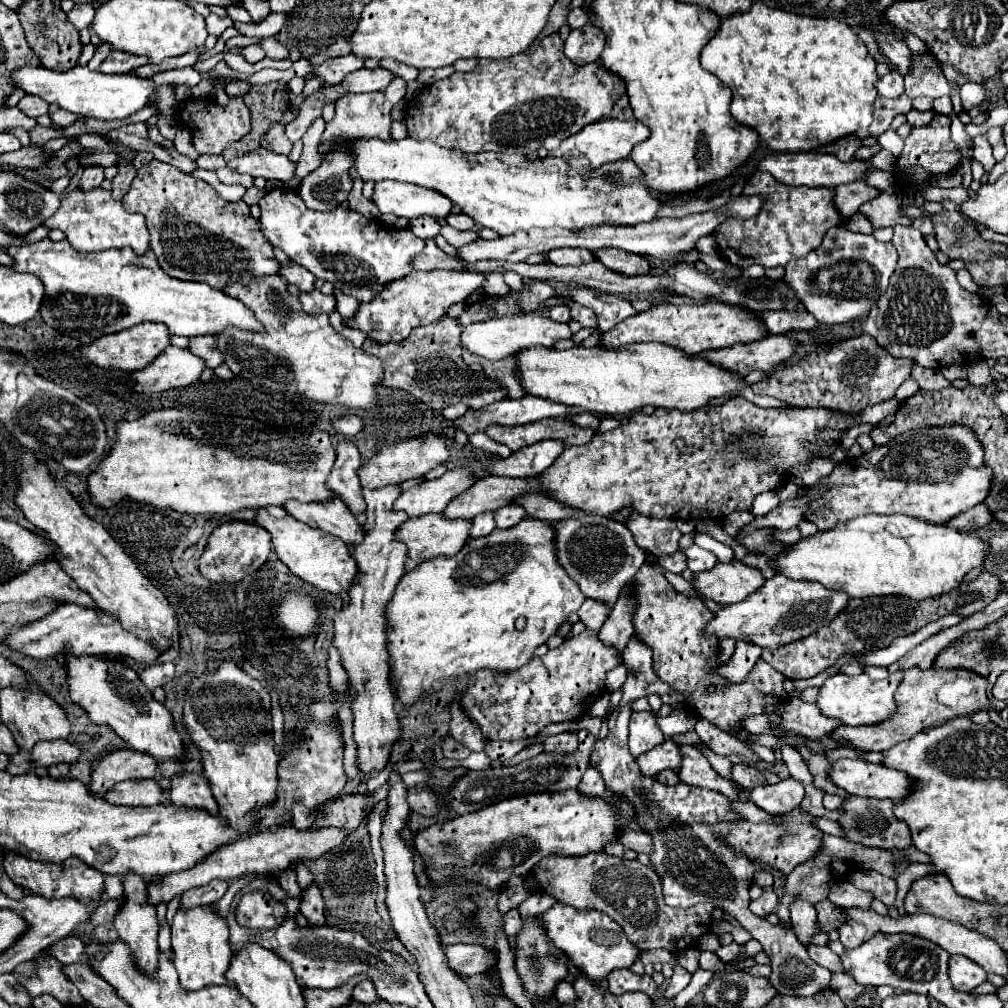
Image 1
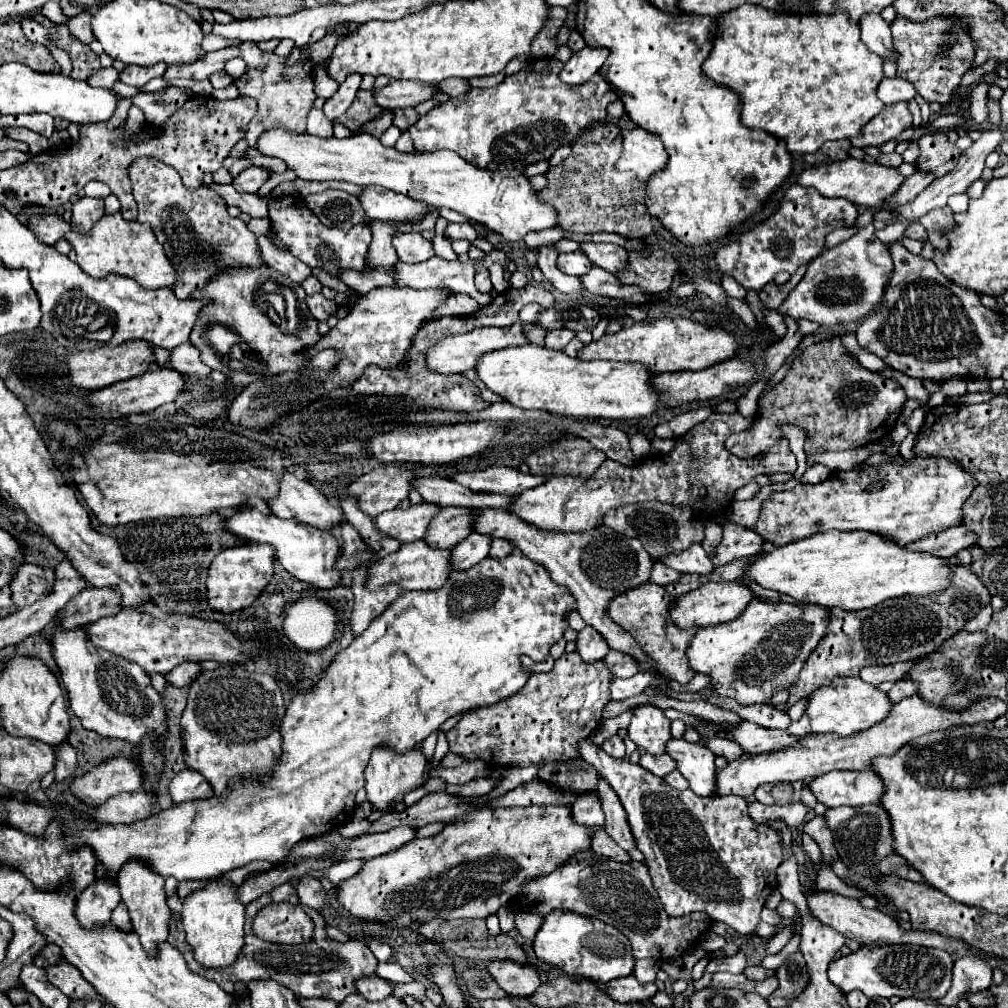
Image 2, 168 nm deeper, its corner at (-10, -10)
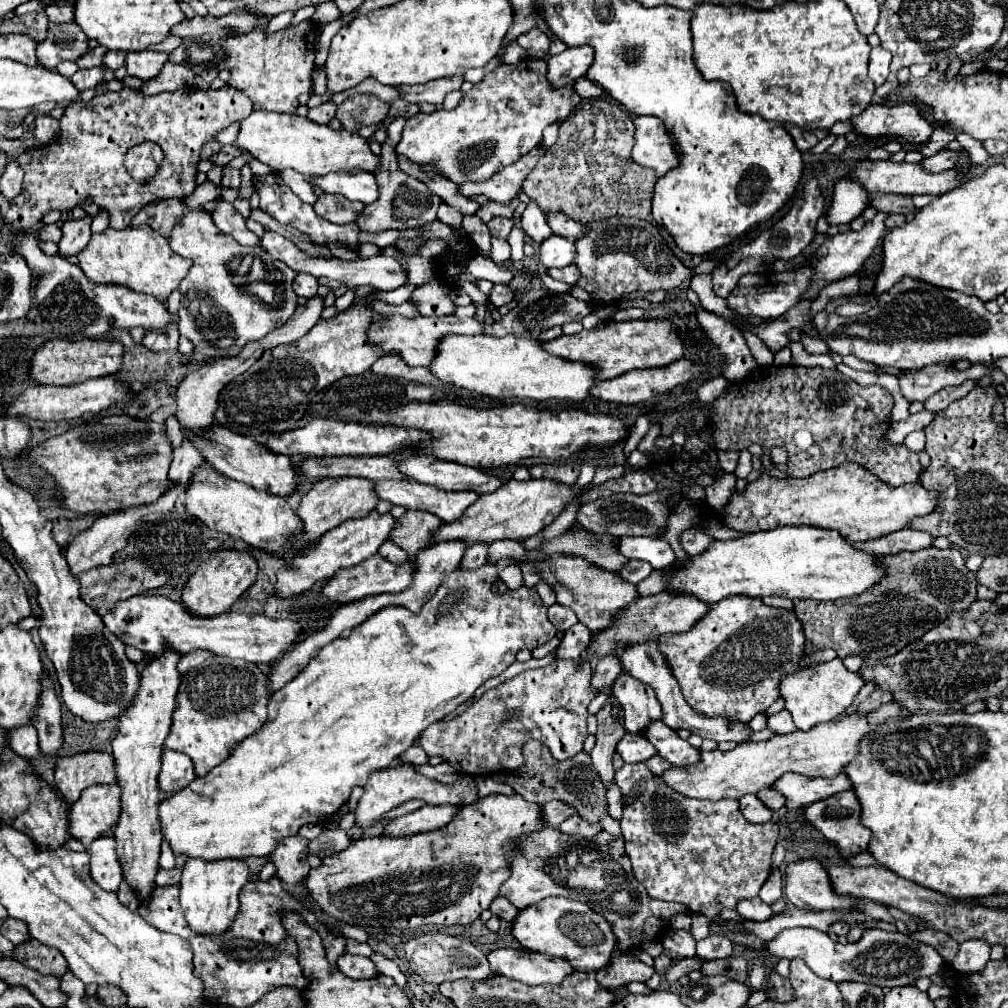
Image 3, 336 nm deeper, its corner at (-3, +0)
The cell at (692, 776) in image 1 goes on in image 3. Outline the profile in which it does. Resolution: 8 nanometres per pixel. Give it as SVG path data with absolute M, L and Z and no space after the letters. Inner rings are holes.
M664 721L650 723L650 727L646 727L646 739L658 749L658 755L674 767L692 767L700 761L700 749L680 739L674 729L666 727Z

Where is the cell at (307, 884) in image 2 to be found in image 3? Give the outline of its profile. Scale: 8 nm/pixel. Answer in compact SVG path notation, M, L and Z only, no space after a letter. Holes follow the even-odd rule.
M290 837L284 839L268 859L274 859L278 863L278 877L284 883L304 883L304 879L310 873L310 865L306 859L302 859L302 851L306 851L308 839Z

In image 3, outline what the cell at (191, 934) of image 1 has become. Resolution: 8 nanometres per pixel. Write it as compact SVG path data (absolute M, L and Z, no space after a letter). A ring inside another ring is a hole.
M188 859L180 881L180 905L190 929L198 935L222 935L234 923L240 901L238 893L248 883L248 865L240 859L222 859L222 863L206 863L204 859Z

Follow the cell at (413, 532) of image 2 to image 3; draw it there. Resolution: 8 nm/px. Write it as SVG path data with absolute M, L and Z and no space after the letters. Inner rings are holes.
M372 511L370 515L366 515L362 519L350 519L350 521L342 523L340 527L330 529L326 535L320 537L320 543L314 551L306 551L306 555L300 555L298 559L288 559L290 569L278 571L276 595L290 597L290 595L302 593L302 591L310 589L316 581L330 579L338 569L356 565L356 563L376 555L380 545L390 537L394 527L396 527L396 519L390 513L380 515L378 511Z

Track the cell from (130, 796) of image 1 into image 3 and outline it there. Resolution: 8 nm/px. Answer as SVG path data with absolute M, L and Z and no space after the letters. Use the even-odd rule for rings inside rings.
M94 785L88 787L78 803L70 809L70 833L74 839L82 841L86 847L102 833L110 831L122 811L122 791L114 785Z

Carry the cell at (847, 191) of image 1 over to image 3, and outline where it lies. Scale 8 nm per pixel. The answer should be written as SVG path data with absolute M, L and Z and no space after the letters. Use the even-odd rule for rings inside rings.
M942 149L932 157L924 157L920 165L922 165L924 171L942 173L942 171L948 171L950 167L954 167L954 163L956 163L956 155L952 151L948 151L948 149Z

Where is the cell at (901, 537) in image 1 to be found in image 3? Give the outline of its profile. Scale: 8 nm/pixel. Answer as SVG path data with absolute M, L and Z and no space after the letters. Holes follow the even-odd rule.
M776 527L774 531L748 533L740 539L714 541L704 555L690 557L670 581L672 591L686 591L706 603L728 595L780 595L788 599L834 601L854 597L886 577L882 557L856 549L838 531L820 527Z

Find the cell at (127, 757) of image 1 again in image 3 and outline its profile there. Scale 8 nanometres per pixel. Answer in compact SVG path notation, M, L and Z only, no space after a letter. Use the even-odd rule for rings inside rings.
M102 751L78 753L72 757L58 757L56 787L66 803L76 803L80 793L98 783L116 783L114 757Z

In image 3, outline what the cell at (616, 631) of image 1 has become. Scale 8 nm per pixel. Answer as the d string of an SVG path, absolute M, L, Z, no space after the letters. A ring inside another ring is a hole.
M606 655L598 661L598 665L592 673L592 685L598 691L602 691L604 687L610 687L618 679L620 673L622 673L622 665L620 665L618 657L616 655Z

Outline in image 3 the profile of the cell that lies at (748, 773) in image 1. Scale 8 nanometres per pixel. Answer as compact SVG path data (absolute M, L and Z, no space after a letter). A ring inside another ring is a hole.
M766 787L766 789L758 791L756 797L758 797L766 807L770 807L770 809L780 809L780 807L786 805L786 797L782 797L782 793L776 791L774 787Z

